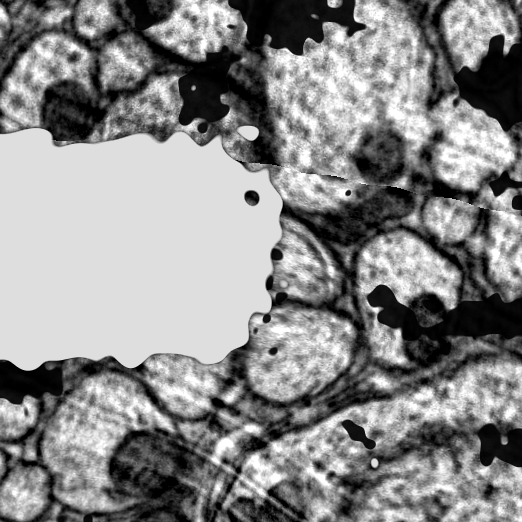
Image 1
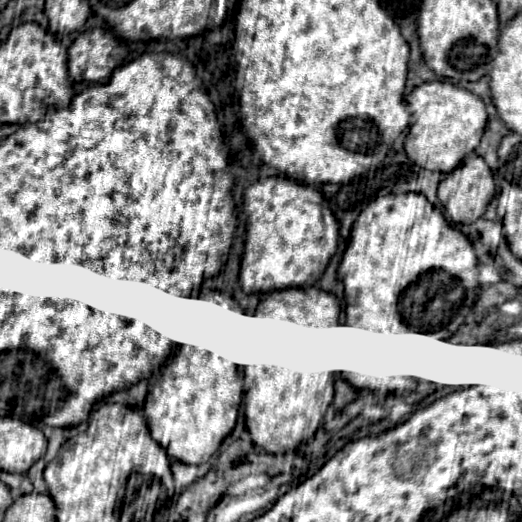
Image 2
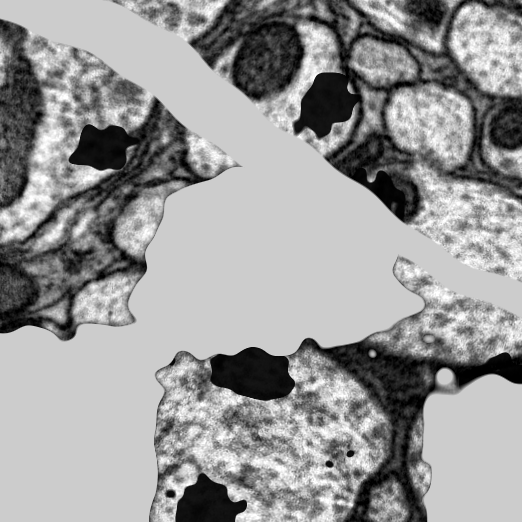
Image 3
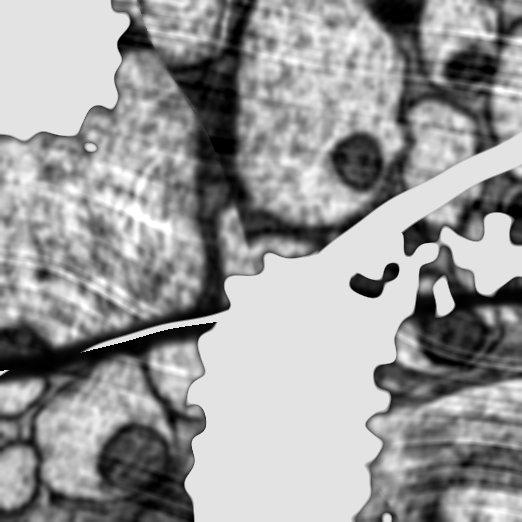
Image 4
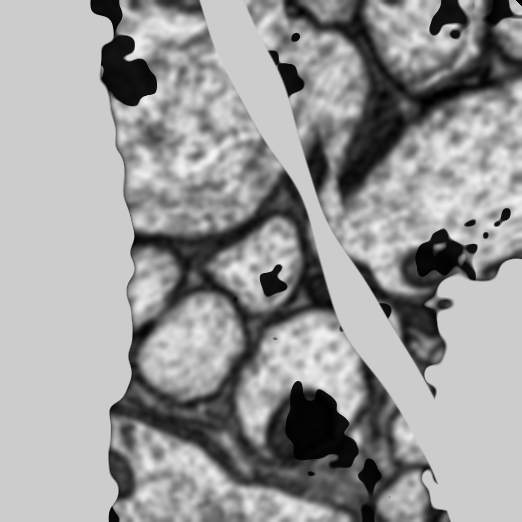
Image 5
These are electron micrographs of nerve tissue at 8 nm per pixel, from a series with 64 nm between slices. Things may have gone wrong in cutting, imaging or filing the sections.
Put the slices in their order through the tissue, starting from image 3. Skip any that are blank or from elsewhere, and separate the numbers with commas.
3, 2, 4, 5, 1

